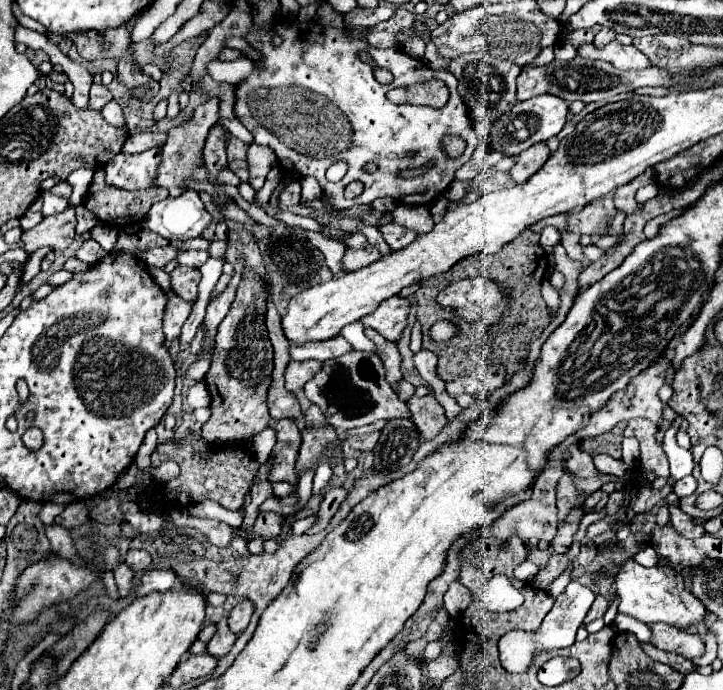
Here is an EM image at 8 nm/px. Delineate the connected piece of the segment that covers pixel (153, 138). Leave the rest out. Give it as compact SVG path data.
M140 132L140 134L132 134L122 152L124 154L138 154L138 152L144 152L144 150L150 150L150 148L162 148L168 140L168 134L162 134L162 132Z

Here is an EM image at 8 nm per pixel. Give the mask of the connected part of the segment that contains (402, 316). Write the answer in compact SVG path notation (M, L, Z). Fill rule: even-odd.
M394 296L390 300L384 300L376 312L368 314L362 318L366 328L374 328L380 332L386 340L398 342L402 338L404 328L408 326L408 312L410 312L410 302L402 296Z

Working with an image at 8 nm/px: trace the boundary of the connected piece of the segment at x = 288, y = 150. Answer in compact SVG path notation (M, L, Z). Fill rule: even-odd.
M298 20L268 22L262 26L252 22L244 38L262 54L262 66L254 66L254 72L236 84L234 114L252 132L254 144L270 146L278 154L286 172L296 176L314 176L324 194L340 210L372 204L382 196L390 196L400 204L430 204L450 186L454 172L470 160L478 146L474 124L456 90L458 80L454 80L448 70L436 72L422 60L414 60L398 48L378 50L364 38L350 38L346 32L346 28L322 26L316 22L300 24ZM270 32L278 32L284 42L280 46L272 46ZM360 50L368 50L376 66L392 72L392 83L380 84L374 78L370 64L358 60ZM432 78L446 82L450 90L450 100L440 110L410 104L398 106L386 98L386 92L394 87L410 86ZM446 134L456 134L466 140L466 150L456 160L448 158L440 150L440 140ZM412 150L416 152L414 158L408 156ZM342 158L348 162L346 178L340 182L328 182L326 170ZM366 162L376 162L378 172L366 174L362 170L362 164ZM428 162L434 164L422 176L410 180L400 176L402 170L422 168ZM354 180L360 180L364 190L358 198L348 200L344 196L342 182Z

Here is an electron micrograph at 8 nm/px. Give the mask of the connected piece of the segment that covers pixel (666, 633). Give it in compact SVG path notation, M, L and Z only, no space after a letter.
M648 624L652 630L650 644L666 650L676 652L686 658L698 658L704 654L704 644L696 632L678 632L678 628L670 628L668 624Z

